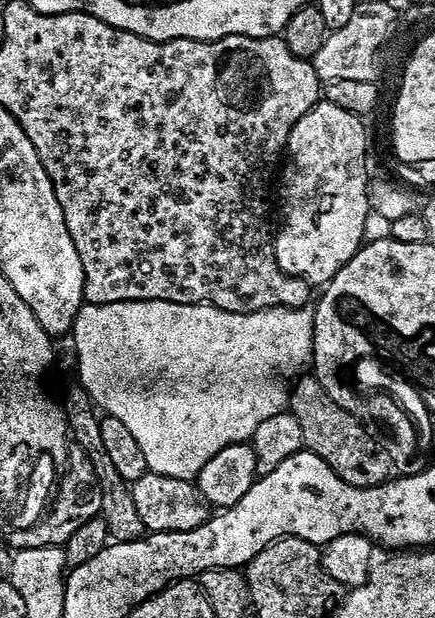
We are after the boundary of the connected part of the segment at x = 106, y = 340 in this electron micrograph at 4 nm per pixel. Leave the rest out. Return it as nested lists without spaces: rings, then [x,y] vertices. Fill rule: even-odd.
[[[114,301],[112,304],[104,304],[104,308],[85,303],[72,323],[70,338],[72,344],[80,344],[82,348],[82,357],[76,360],[76,368],[86,368],[86,380],[81,383],[84,390],[97,406],[106,402],[104,412],[107,415],[116,418],[122,416],[126,420],[124,425],[136,442],[142,442],[140,448],[146,450],[144,456],[162,456],[162,466],[199,466],[201,469],[206,464],[204,458],[212,458],[210,452],[215,455],[223,453],[232,448],[228,446],[248,439],[255,431],[261,429],[260,424],[267,417],[277,415],[289,407],[289,400],[284,397],[284,380],[288,374],[296,378],[304,370],[302,368],[312,352],[312,344],[315,345],[316,342],[316,316],[308,309],[306,306],[275,306],[258,309],[252,313],[236,313],[203,302],[179,305],[174,301]],[[180,336],[186,336],[186,348],[180,348]],[[220,372],[250,372],[250,388],[220,388]]]

